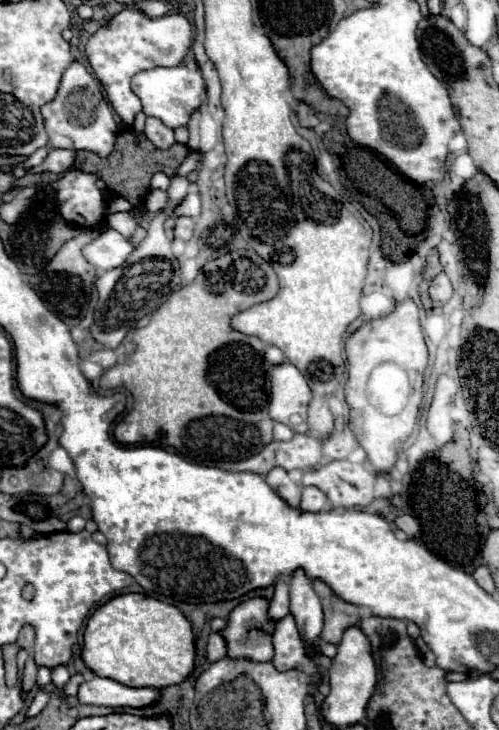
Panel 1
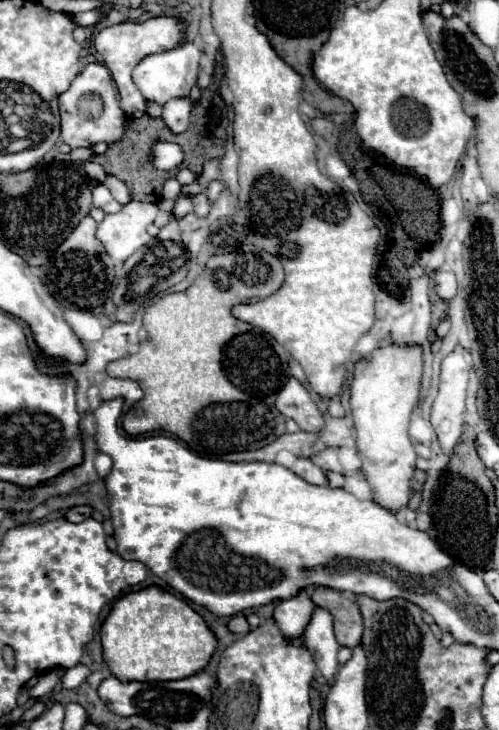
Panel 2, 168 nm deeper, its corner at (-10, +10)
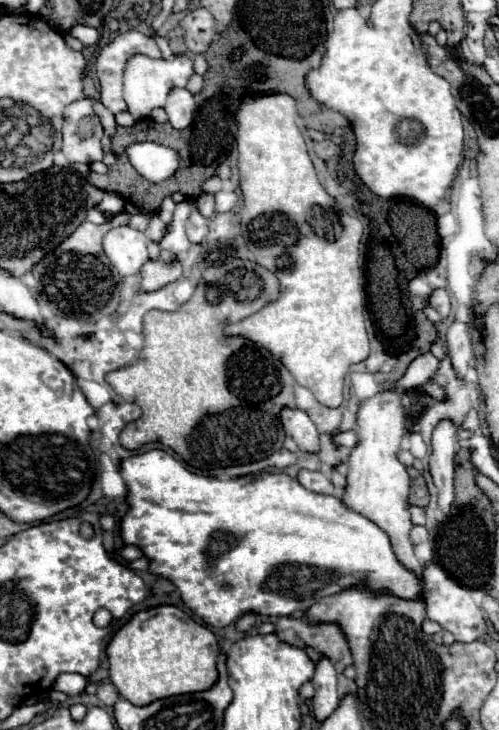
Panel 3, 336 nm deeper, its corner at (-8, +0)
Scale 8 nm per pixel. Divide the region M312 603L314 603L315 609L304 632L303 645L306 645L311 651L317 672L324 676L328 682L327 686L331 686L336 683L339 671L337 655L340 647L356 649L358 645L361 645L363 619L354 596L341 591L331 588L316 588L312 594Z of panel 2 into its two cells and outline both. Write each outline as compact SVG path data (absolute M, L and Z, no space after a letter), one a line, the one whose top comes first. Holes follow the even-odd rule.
M316 588L312 594L315 608L327 610L333 619L333 634L338 645L356 649L361 645L363 619L354 596L331 588Z
M314 609L304 632L303 645L311 651L317 672L324 676L327 686L335 684L339 671L337 655L341 646L333 634L333 619L327 610Z

